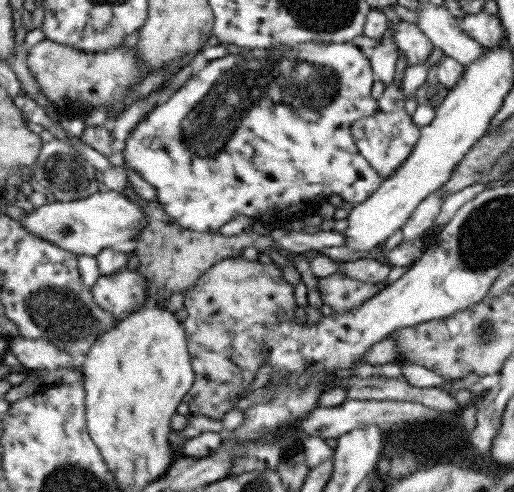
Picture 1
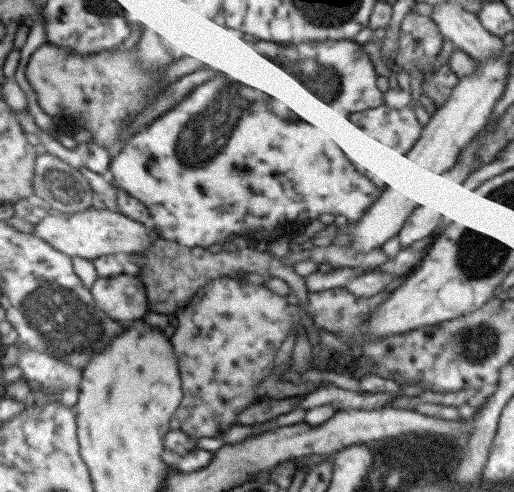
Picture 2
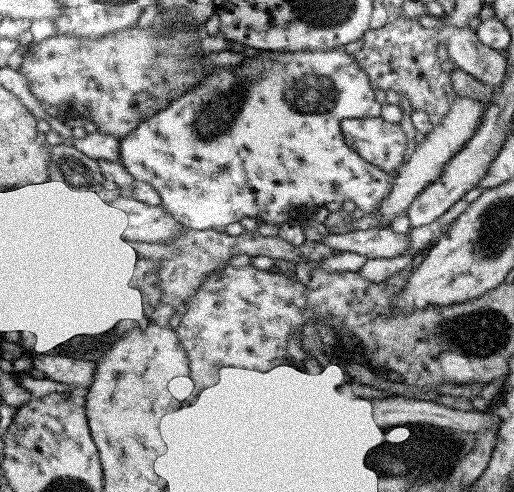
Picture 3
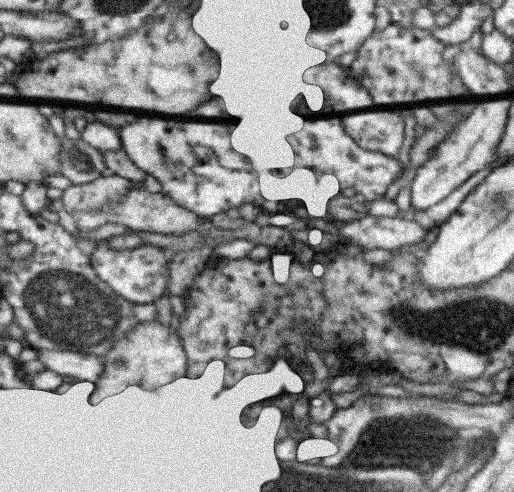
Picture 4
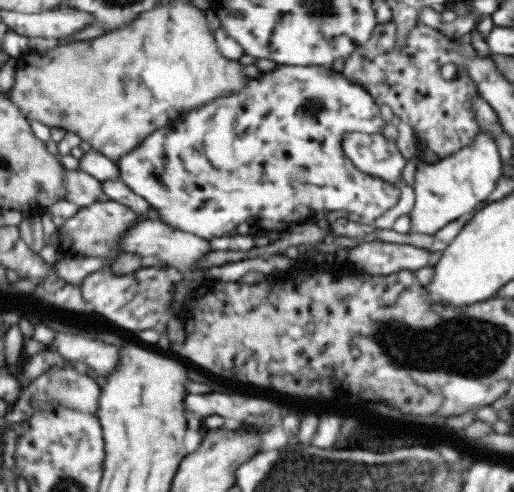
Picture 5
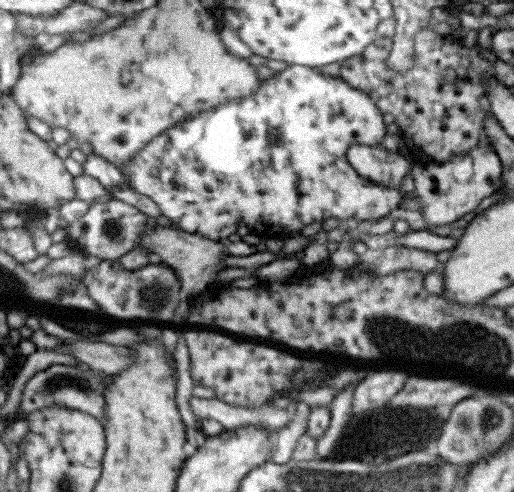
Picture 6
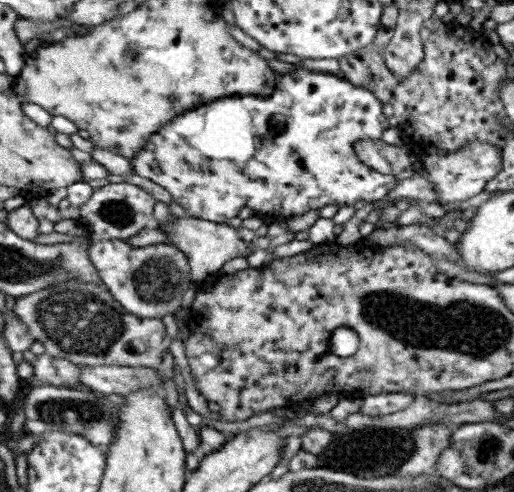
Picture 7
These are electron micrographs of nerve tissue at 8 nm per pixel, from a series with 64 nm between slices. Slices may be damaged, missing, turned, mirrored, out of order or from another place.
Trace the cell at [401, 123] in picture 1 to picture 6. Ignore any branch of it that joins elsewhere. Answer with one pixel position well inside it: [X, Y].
[381, 165]

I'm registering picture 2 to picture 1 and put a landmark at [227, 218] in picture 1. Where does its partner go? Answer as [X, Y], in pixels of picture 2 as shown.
[217, 236]

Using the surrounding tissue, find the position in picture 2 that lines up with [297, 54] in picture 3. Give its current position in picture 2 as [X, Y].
[301, 48]

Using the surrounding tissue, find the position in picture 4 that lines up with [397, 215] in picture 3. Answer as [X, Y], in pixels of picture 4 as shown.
[397, 201]

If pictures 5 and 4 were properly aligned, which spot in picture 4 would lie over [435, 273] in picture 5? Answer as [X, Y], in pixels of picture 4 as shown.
[439, 247]

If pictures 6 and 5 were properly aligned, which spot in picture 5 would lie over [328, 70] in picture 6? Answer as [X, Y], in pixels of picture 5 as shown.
[327, 71]

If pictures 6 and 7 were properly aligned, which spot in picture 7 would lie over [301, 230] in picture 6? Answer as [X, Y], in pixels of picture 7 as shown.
[303, 215]

